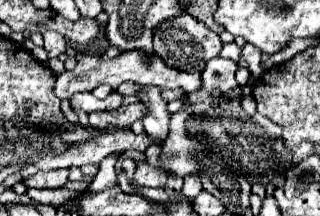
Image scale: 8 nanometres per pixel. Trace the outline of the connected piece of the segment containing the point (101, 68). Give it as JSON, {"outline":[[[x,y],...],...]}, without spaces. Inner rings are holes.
{"outline":[[[130,51],[126,55],[118,55],[114,59],[108,59],[108,61],[104,61],[96,55],[94,57],[92,55],[78,57],[76,69],[64,71],[62,75],[58,75],[56,85],[54,85],[54,93],[56,93],[58,99],[70,99],[74,93],[92,91],[100,83],[108,83],[108,85],[112,85],[112,89],[116,89],[124,81],[132,81],[132,83],[138,83],[138,85],[156,85],[160,89],[184,89],[186,93],[200,89],[200,75],[198,73],[182,73],[182,71],[164,67],[164,63],[160,63],[160,59],[156,55],[152,55],[152,65],[148,67],[144,63],[144,55],[140,51]]]}

